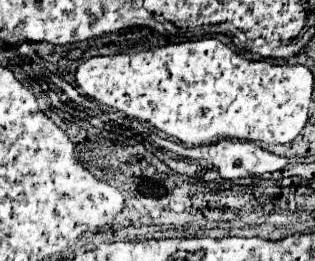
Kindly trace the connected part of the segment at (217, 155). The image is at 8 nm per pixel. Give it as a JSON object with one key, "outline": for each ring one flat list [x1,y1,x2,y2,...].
{"outline":[[220,139,212,145,204,147,190,147,188,153,182,155,192,161,202,161,208,165,214,165,224,179,240,179,240,177,252,177,262,175,268,171,280,171,284,165,288,165,292,159,274,155,270,151,264,151,256,143,244,143,244,141,232,141,232,139]]}

